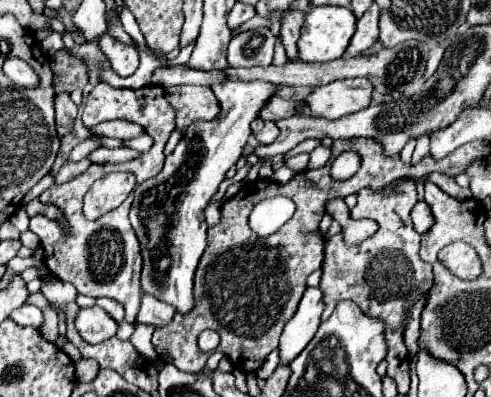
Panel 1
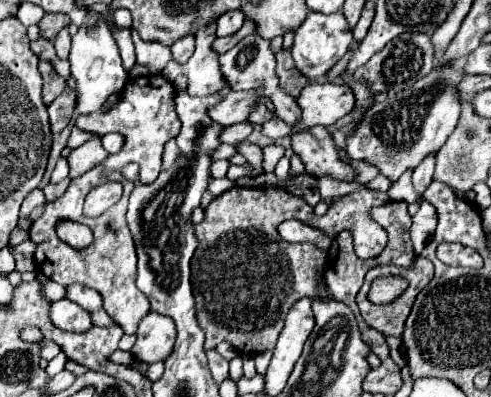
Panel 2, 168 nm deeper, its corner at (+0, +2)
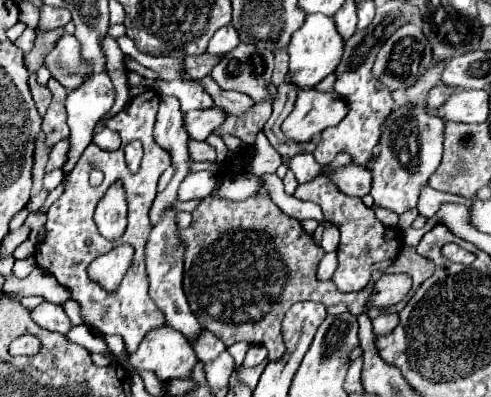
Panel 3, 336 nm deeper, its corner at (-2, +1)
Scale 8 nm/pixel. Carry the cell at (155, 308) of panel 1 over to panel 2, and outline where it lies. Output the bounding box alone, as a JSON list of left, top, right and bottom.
[130,311,176,365]

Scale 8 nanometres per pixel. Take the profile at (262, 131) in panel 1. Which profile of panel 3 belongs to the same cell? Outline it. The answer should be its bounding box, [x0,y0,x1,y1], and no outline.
[282,90,348,142]

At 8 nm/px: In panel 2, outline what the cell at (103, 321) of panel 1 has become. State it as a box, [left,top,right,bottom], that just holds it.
[50,299,92,333]

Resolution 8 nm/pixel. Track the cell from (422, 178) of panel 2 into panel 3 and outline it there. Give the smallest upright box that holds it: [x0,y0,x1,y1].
[416,186,472,218]

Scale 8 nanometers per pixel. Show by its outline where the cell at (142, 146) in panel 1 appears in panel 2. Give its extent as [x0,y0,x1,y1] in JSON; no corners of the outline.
[102,133,124,153]

